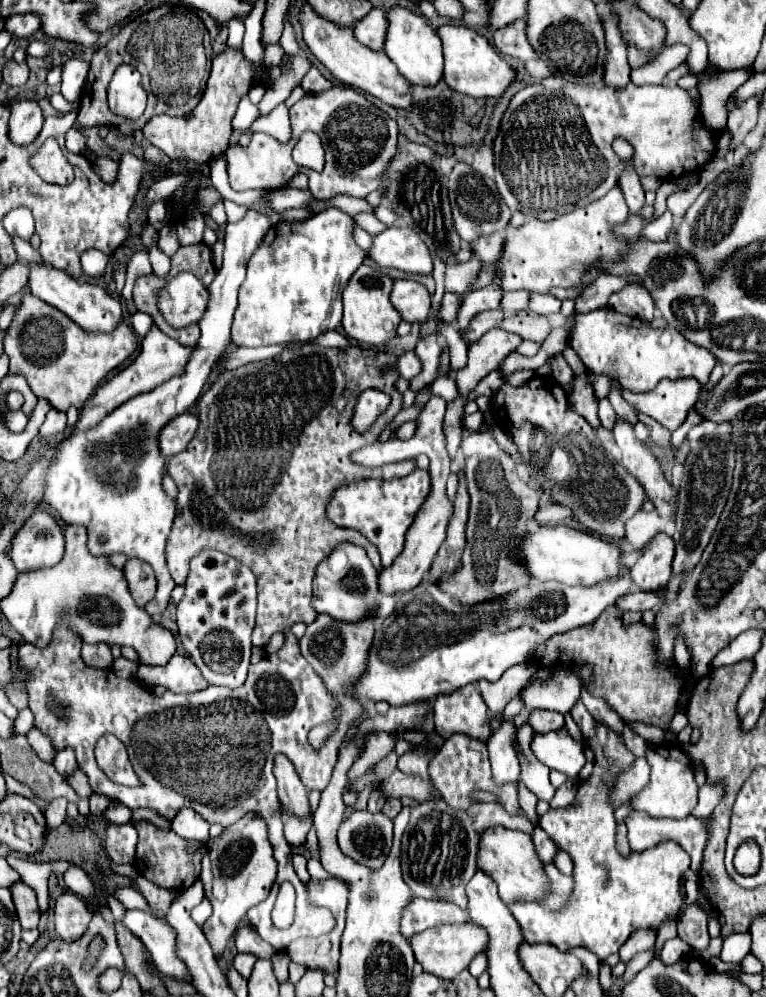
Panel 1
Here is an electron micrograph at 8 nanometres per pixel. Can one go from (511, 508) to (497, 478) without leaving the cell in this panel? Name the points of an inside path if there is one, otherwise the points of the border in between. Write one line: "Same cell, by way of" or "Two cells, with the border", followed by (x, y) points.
Same cell, by way of (504, 494)

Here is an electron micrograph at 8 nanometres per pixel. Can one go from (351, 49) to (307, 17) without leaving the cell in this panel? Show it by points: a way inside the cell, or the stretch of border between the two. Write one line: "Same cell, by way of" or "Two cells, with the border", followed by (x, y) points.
Same cell, by way of (334, 34)

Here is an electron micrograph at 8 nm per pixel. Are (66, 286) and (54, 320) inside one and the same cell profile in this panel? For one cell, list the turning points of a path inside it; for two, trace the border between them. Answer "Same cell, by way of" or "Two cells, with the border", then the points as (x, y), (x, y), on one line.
Two cells, with the border (34, 296), (66, 314), (81, 328)

